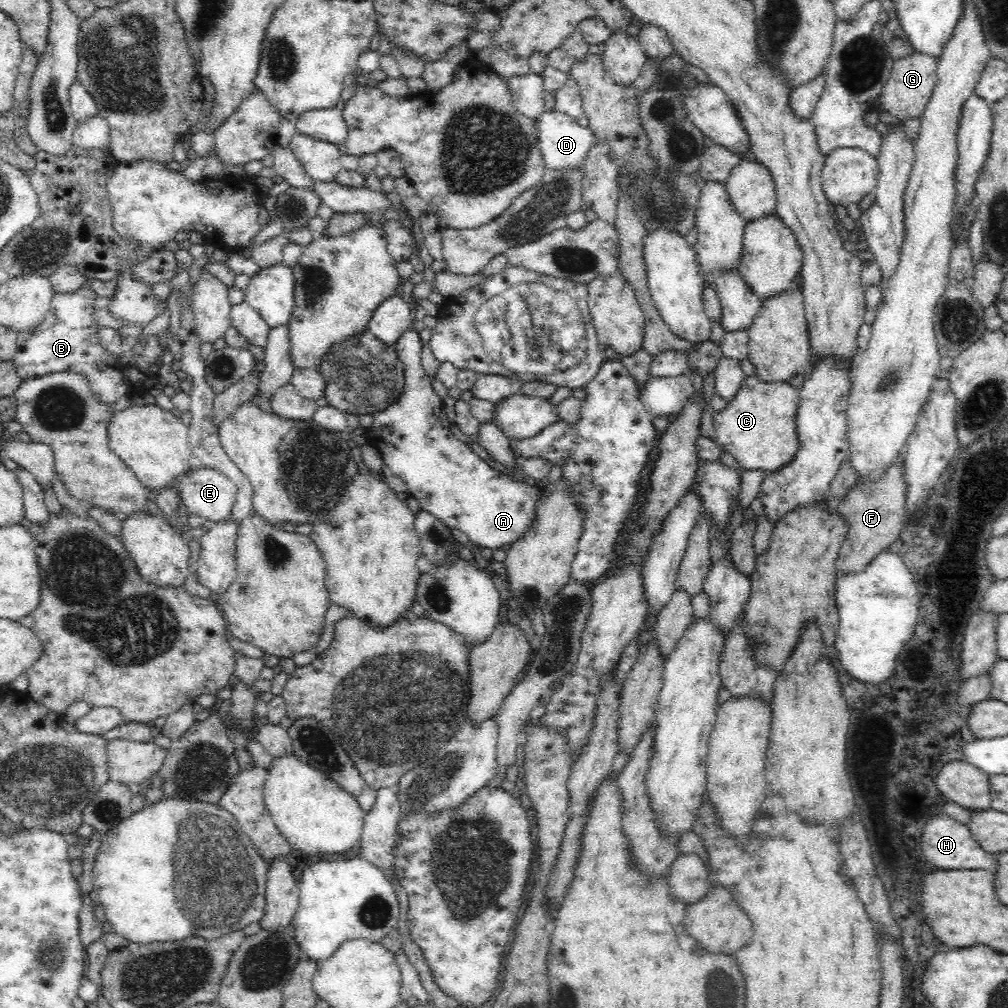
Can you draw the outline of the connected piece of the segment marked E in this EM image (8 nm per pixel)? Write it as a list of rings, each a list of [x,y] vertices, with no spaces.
[[[202,466],[184,474],[179,490],[187,509],[210,524],[231,518],[240,492],[223,473]]]

